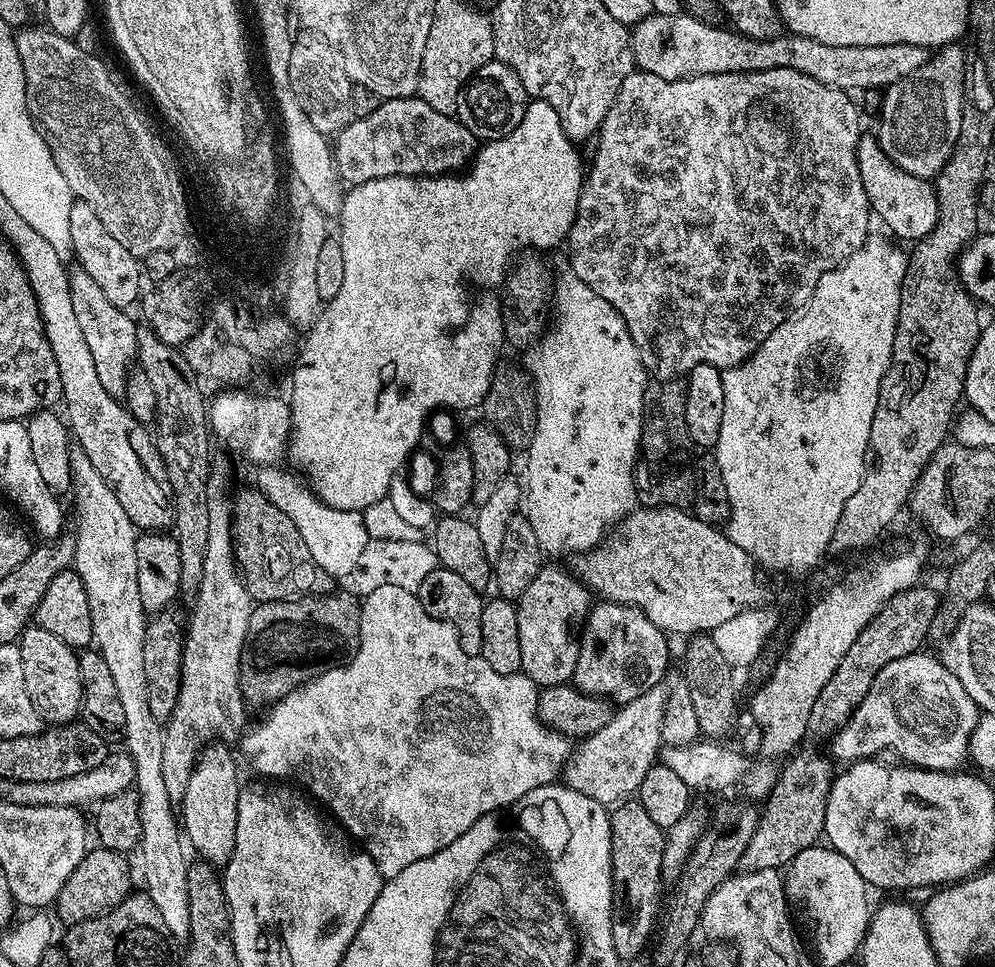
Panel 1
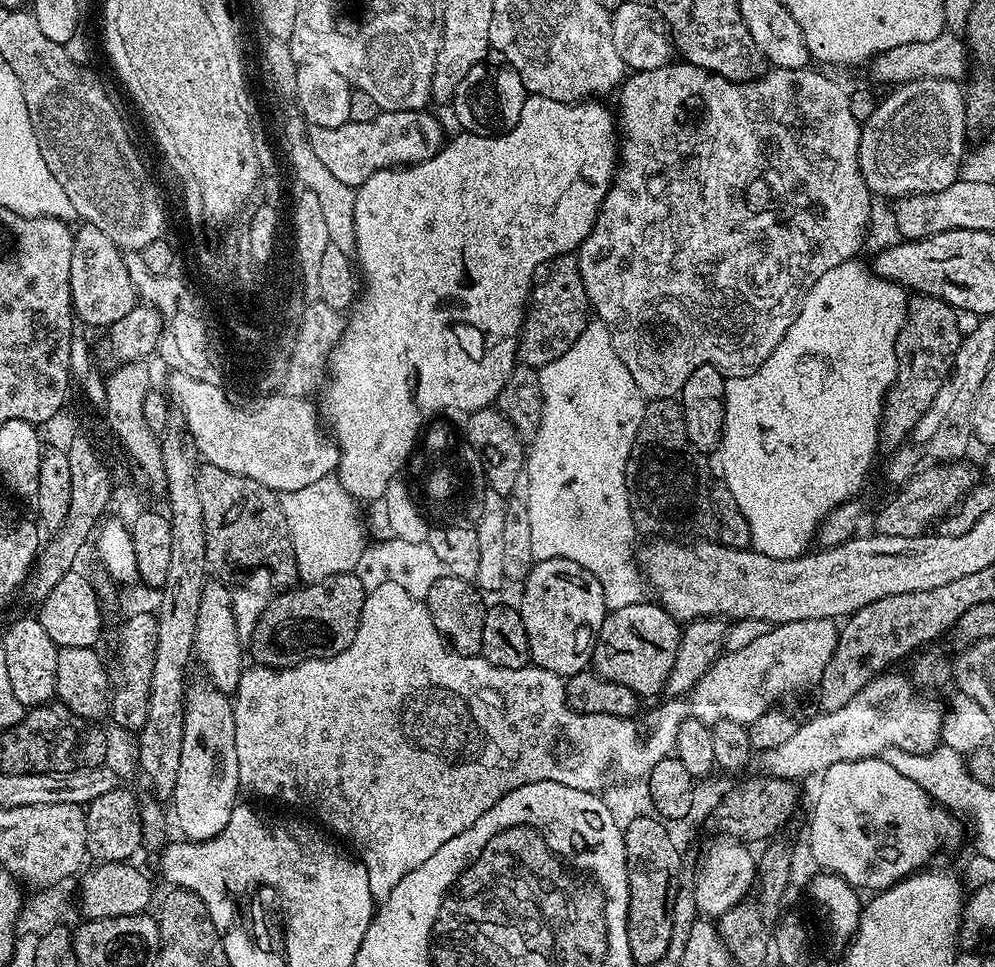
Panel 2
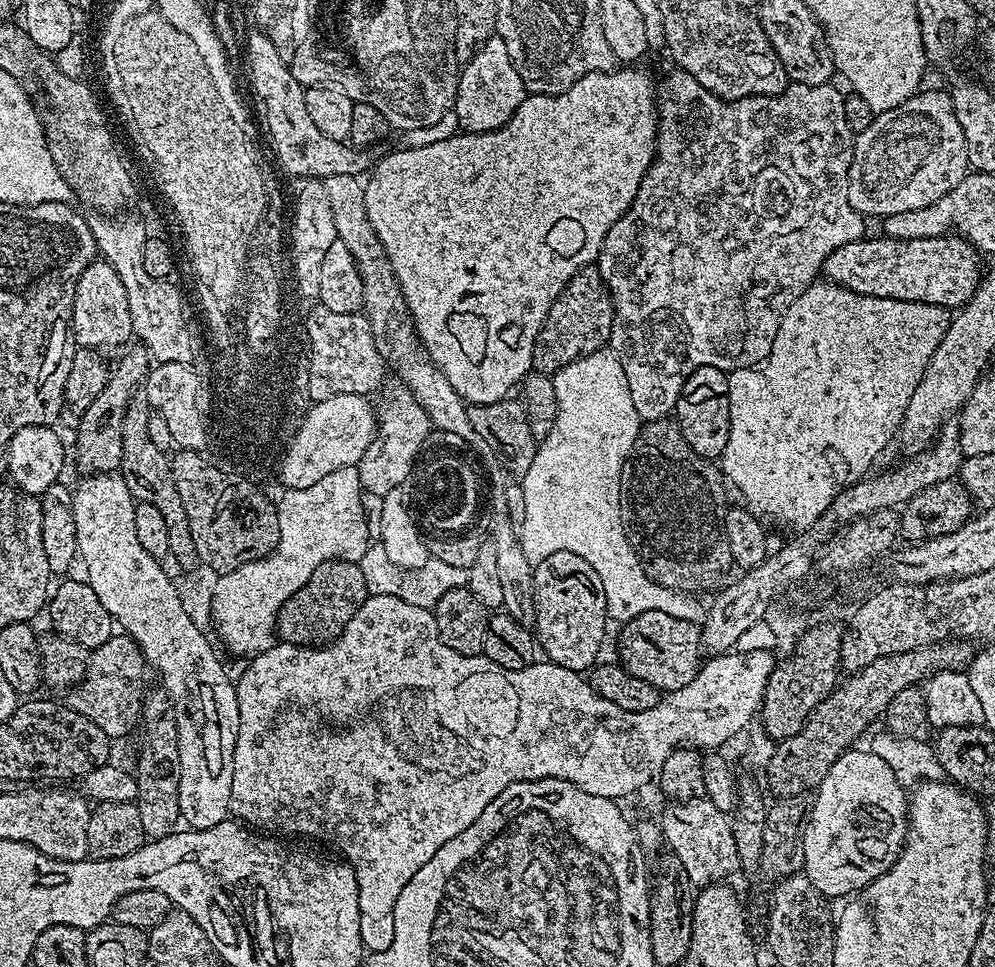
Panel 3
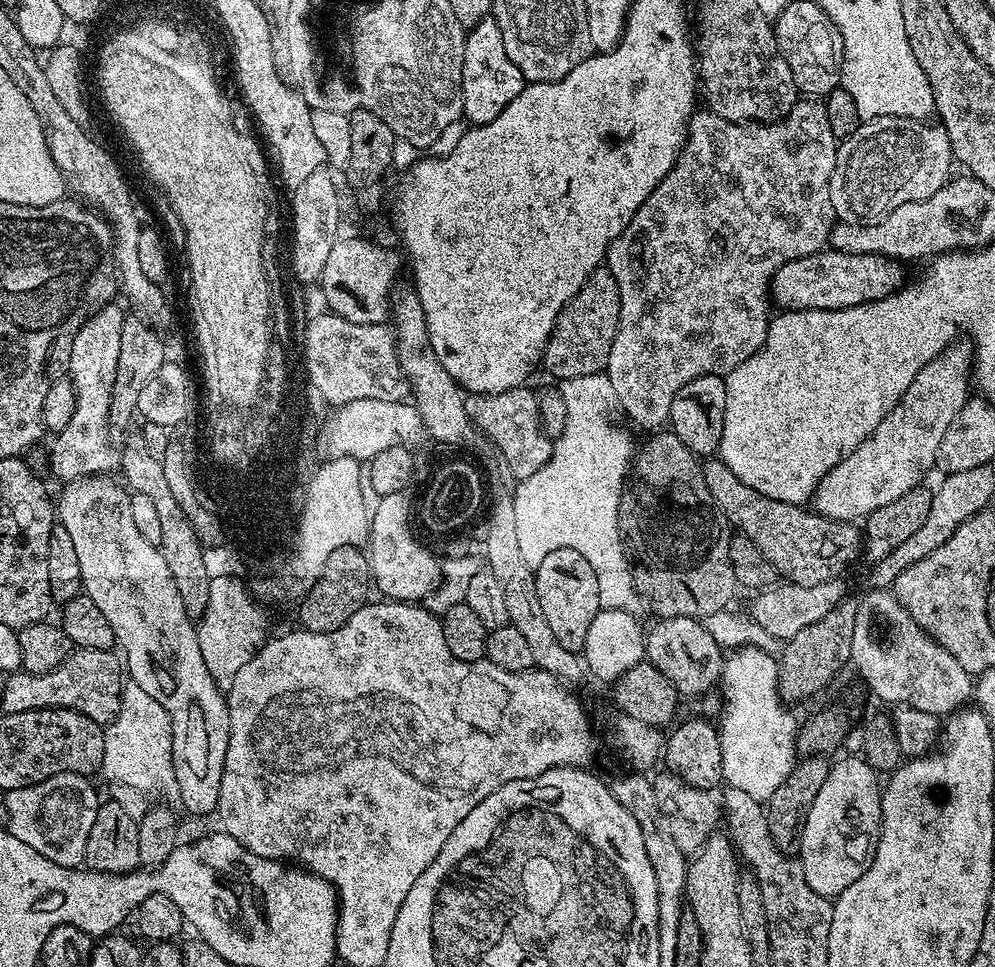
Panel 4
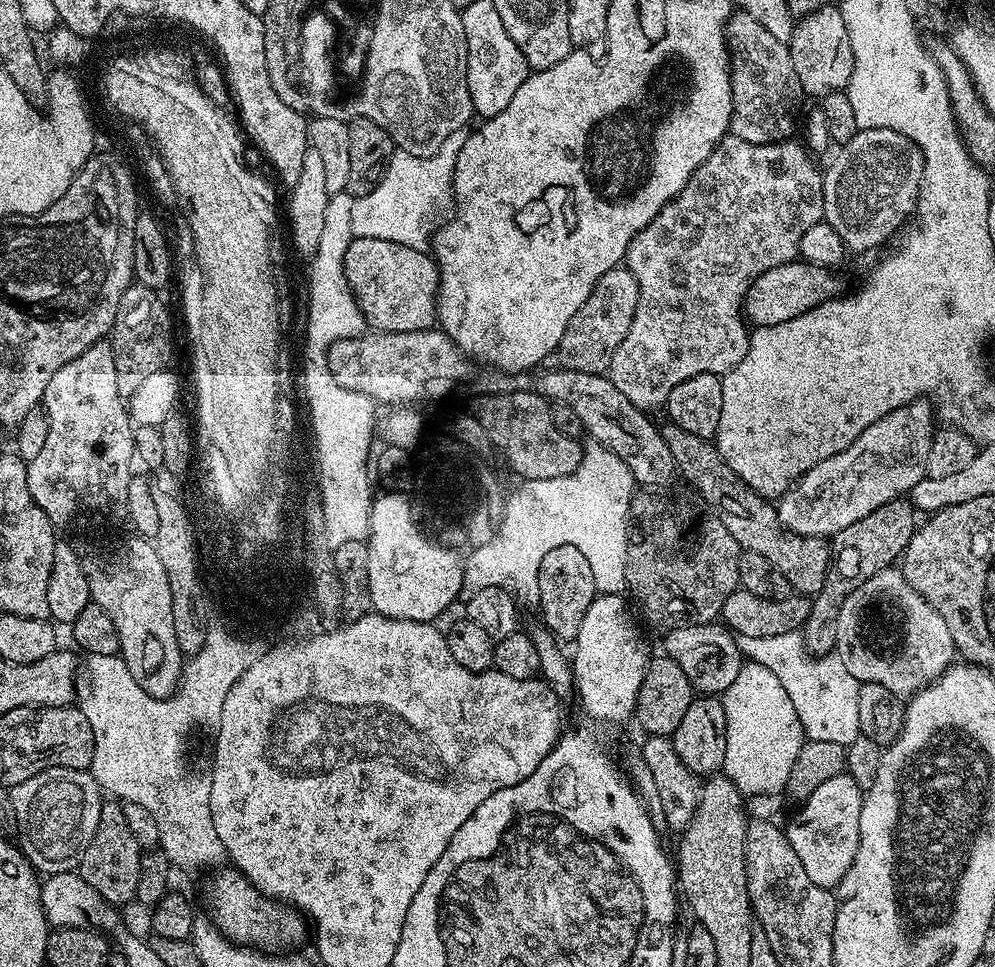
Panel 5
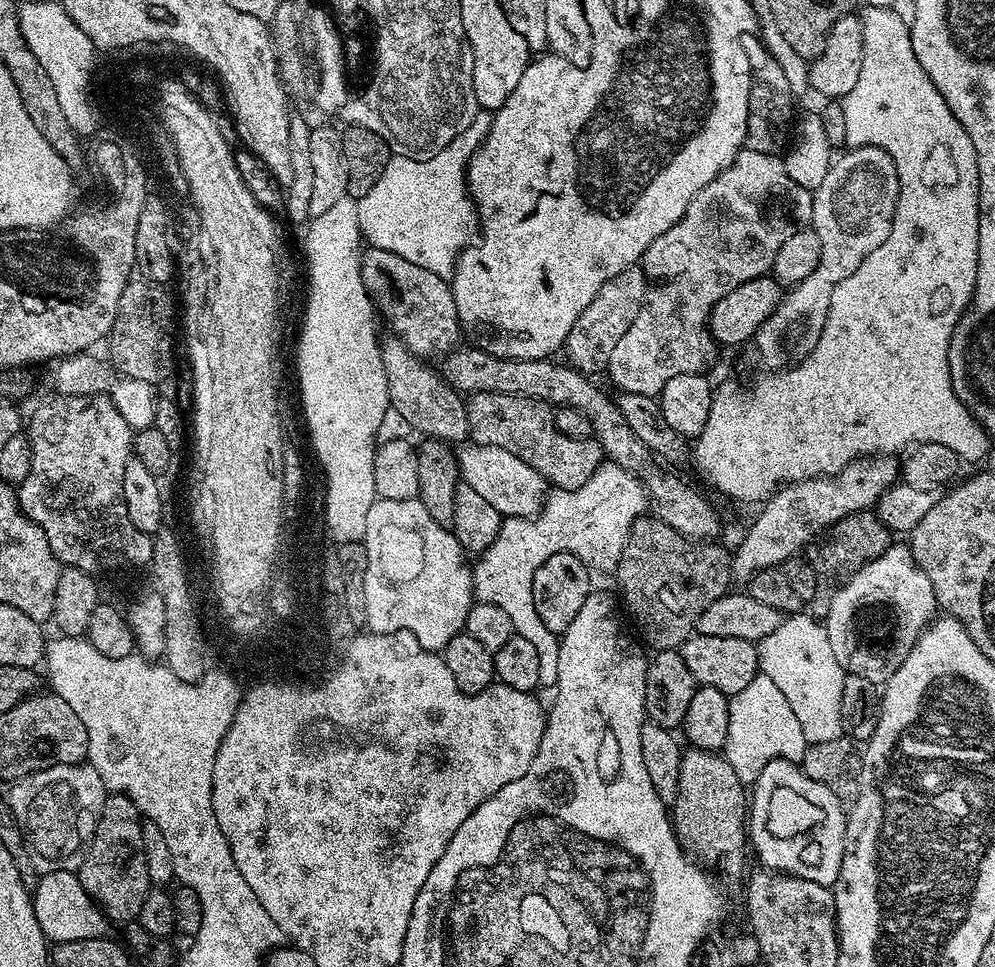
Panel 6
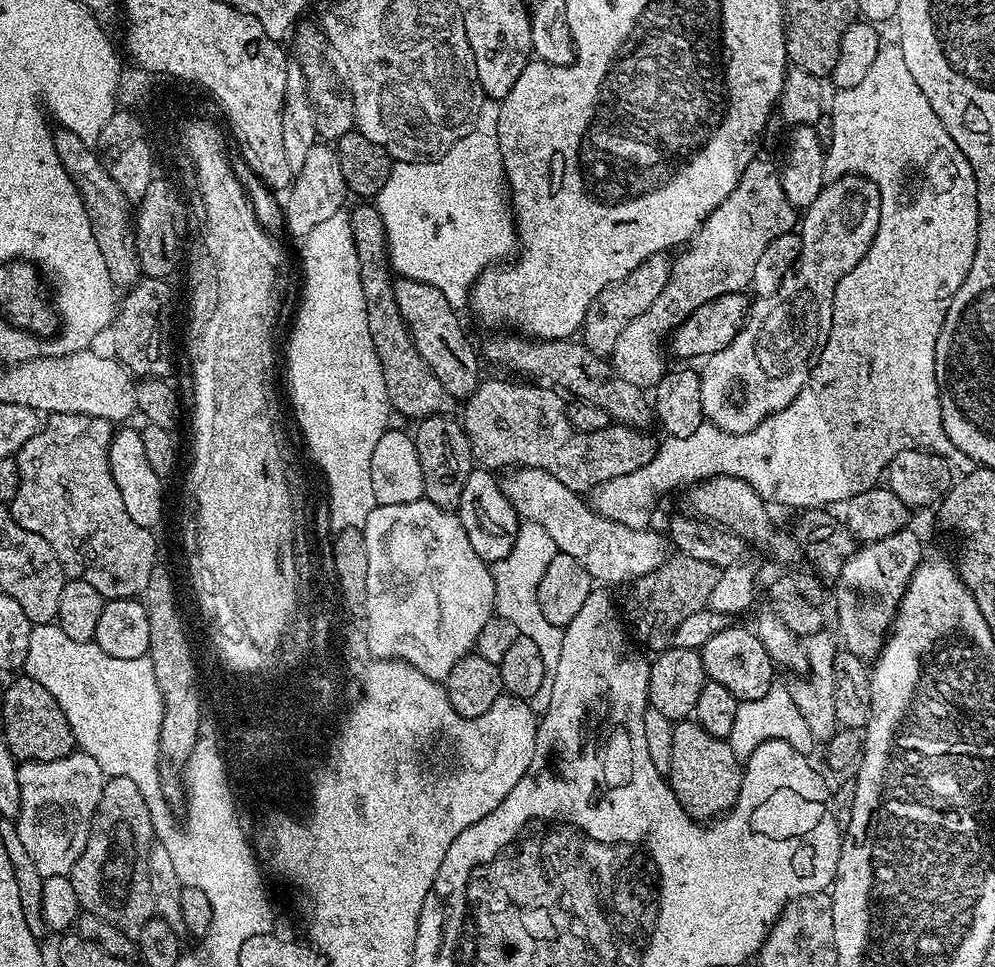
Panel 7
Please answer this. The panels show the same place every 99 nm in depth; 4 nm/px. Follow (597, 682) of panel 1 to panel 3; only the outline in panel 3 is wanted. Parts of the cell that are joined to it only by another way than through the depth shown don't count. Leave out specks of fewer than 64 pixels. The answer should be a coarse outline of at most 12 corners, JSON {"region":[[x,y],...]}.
{"region":[[646,610],[623,625],[619,663],[662,694],[690,686],[700,629]]}

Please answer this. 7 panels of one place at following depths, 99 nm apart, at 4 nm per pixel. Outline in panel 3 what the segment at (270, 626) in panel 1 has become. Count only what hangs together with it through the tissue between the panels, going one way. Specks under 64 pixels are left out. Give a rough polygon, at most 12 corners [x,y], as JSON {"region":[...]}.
{"region":[[322,562],[282,606],[276,636],[322,648],[369,597],[359,563]]}

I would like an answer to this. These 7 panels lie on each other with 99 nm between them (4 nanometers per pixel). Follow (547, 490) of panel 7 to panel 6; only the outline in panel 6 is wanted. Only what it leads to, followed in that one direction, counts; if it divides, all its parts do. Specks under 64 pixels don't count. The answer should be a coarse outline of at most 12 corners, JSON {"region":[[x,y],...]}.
{"region":[[461,443],[459,479],[501,517],[535,517],[547,481],[498,446]]}

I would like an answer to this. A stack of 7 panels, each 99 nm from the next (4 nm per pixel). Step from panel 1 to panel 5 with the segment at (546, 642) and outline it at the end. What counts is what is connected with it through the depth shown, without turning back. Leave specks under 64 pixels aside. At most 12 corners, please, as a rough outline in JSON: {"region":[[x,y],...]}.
{"region":[[551,548],[536,575],[543,627],[575,641],[597,594],[582,550]]}

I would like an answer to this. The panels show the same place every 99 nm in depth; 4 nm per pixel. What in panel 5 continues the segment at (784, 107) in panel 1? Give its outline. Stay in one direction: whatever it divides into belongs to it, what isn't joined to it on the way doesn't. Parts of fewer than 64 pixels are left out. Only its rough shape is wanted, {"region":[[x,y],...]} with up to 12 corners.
{"region":[[727,135],[634,237],[607,375],[645,410],[746,358],[824,220],[799,139]]}

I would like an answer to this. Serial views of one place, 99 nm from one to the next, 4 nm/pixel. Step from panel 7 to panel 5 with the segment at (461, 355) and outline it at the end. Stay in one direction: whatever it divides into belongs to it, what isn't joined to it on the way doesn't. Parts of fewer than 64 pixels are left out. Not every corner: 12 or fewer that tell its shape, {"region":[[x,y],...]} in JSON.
{"region":[[355,237],[348,289],[372,332],[437,323],[427,251]]}

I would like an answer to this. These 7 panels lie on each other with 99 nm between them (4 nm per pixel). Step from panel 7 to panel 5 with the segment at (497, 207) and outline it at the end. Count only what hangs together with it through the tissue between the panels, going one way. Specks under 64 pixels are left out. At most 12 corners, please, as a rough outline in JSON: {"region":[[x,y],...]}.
{"region":[[468,128],[429,156],[393,151],[353,199],[353,237],[427,249],[453,207]]}

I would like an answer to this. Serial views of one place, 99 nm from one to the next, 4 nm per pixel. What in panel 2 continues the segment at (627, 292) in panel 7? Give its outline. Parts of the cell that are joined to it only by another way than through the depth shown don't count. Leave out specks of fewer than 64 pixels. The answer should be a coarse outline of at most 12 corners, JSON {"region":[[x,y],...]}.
{"region":[[575,255],[548,261],[524,313],[517,361],[562,358],[590,322]]}

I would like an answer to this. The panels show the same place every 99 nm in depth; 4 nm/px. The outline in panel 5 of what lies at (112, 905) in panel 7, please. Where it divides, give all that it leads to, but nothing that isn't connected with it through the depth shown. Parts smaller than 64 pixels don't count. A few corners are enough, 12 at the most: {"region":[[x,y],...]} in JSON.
{"region":[[101,803],[78,869],[106,903],[136,899],[141,855],[123,803]]}

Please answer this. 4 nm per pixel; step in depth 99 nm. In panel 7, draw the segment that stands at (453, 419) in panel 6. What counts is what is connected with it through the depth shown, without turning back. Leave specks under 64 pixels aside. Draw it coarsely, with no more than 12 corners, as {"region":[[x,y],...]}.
{"region":[[382,218],[350,219],[366,326],[389,407],[451,415],[455,397],[422,362],[394,298]]}

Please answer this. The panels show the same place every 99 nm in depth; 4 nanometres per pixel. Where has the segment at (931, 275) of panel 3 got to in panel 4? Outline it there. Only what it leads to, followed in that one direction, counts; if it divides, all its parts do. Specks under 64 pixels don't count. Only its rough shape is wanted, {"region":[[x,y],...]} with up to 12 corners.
{"region":[[821,250],[774,274],[777,309],[842,310],[894,294],[905,265]]}

